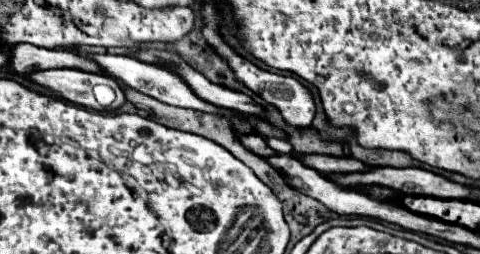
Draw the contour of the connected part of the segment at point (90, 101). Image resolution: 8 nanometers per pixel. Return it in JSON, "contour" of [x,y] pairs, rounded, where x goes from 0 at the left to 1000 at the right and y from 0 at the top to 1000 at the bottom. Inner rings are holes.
{"contour":[[[94,272],[94,280],[65,287],[65,319],[81,327],[115,382],[127,382],[148,406],[165,406],[165,413],[177,413],[177,421],[190,421],[202,437],[240,437],[260,406],[252,335],[240,311],[231,311],[223,295],[206,295],[206,287],[181,287],[181,280],[165,280],[165,272]],[[202,327],[219,327],[219,335],[235,343],[235,358],[244,366],[244,390],[227,421],[210,421],[198,398],[194,335],[202,335]]]}

